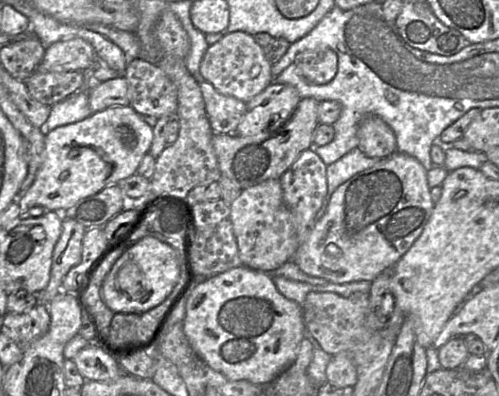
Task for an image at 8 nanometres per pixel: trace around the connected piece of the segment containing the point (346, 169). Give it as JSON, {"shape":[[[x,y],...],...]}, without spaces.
{"shape":[[[355,148],[336,162],[329,165],[327,167],[328,191],[321,208],[316,214],[316,221],[324,216],[331,195],[340,185],[356,174],[371,168],[379,161],[379,159],[368,157],[359,148]]]}

